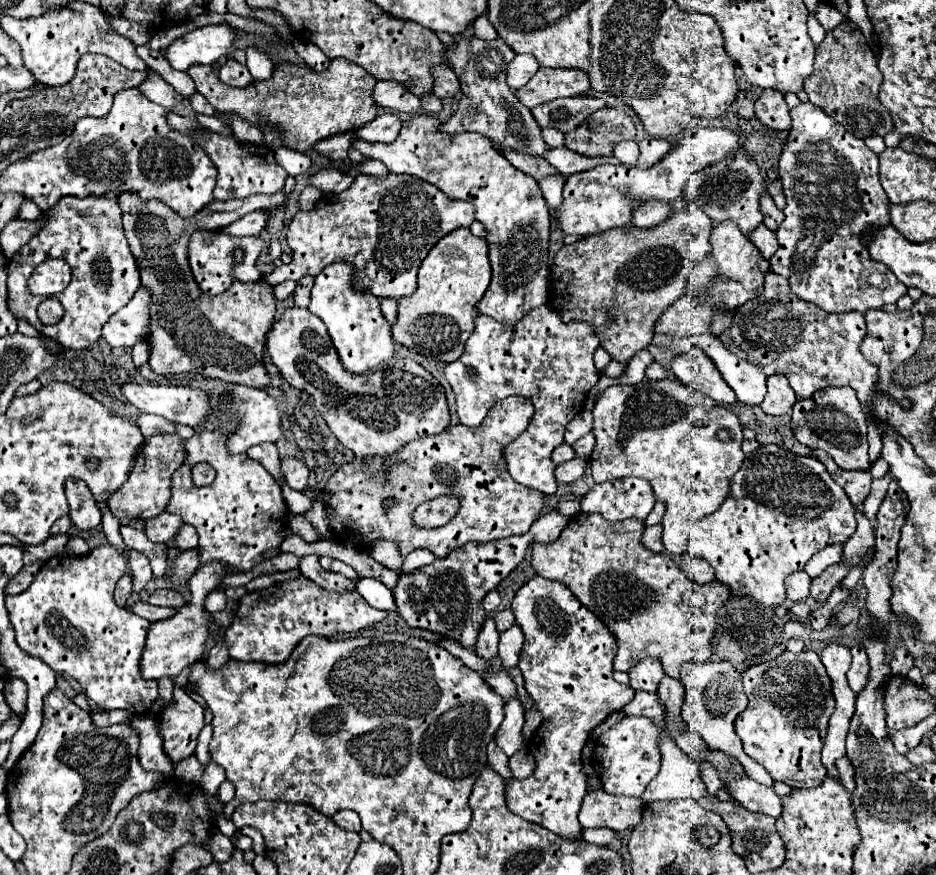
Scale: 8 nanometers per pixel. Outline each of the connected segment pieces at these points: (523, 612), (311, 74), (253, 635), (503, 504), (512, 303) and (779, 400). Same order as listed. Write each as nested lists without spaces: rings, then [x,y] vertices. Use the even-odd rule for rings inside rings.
[[[533,576],[515,592],[511,610],[515,624],[525,634],[517,666],[523,672],[525,690],[533,700],[533,708],[541,712],[543,722],[527,744],[527,750],[537,760],[537,768],[531,778],[507,784],[507,806],[529,822],[557,832],[563,838],[575,838],[581,832],[577,812],[587,792],[587,778],[581,772],[581,750],[593,728],[609,714],[627,706],[635,692],[613,680],[613,634],[565,584]]]
[[[345,58],[331,60],[325,72],[281,64],[267,82],[253,82],[247,88],[231,88],[224,84],[210,65],[193,65],[187,74],[193,78],[195,90],[203,94],[215,110],[233,112],[253,126],[259,124],[257,120],[265,120],[265,124],[279,132],[283,146],[297,152],[309,150],[317,140],[361,128],[377,116],[377,106],[373,102],[373,86],[377,80],[365,68]]]
[[[299,574],[293,580],[247,592],[239,600],[239,610],[225,632],[225,640],[229,646],[229,656],[235,660],[281,664],[289,658],[299,640],[309,634],[333,638],[367,628],[375,622],[381,622],[385,616],[385,610],[369,606],[355,590],[329,592]]]
[[[509,396],[499,400],[477,428],[457,424],[437,436],[427,436],[425,440],[401,448],[393,460],[355,458],[341,466],[329,478],[325,494],[321,494],[321,500],[327,504],[325,510],[331,520],[335,540],[367,546],[381,538],[397,542],[403,556],[415,548],[429,548],[437,558],[443,558],[453,548],[467,542],[491,542],[513,534],[525,534],[541,516],[543,494],[525,488],[511,478],[503,450],[529,426],[531,416],[531,400]],[[327,492],[331,496],[327,496]],[[447,494],[459,498],[459,510],[453,520],[437,530],[415,528],[411,522],[413,510],[431,498]],[[389,496],[397,498],[397,504],[385,512],[381,502]]]
[[[417,114],[403,122],[403,128],[395,142],[391,144],[365,144],[355,140],[353,146],[365,156],[383,162],[391,172],[395,174],[411,174],[417,176],[433,186],[437,186],[441,192],[445,192],[453,200],[469,200],[475,206],[475,220],[479,220],[487,230],[487,244],[489,244],[489,262],[491,262],[491,284],[477,304],[477,310],[481,314],[487,314],[499,322],[515,324],[521,320],[529,310],[547,304],[549,300],[549,260],[547,260],[547,248],[549,248],[549,232],[551,232],[551,214],[549,206],[545,204],[545,198],[541,194],[541,188],[535,180],[529,180],[523,172],[517,172],[509,160],[505,160],[503,154],[493,150],[489,140],[477,132],[463,132],[463,134],[447,134],[441,128],[441,122],[433,114]]]
[[[773,374],[767,378],[767,396],[761,402],[761,408],[767,414],[775,414],[775,416],[789,414],[795,402],[797,402],[797,394],[793,392],[785,376]]]

